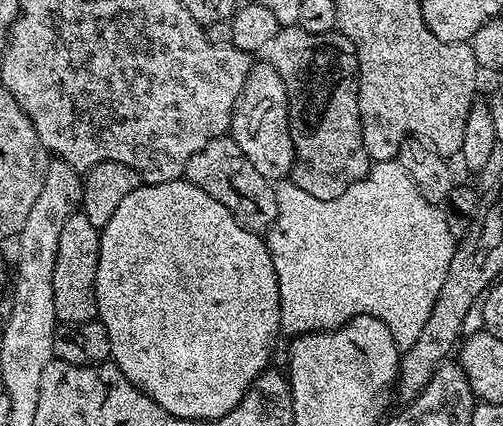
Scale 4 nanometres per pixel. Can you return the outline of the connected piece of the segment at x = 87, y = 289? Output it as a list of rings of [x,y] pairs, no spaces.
[[[81,210],[74,212],[60,229],[60,246],[56,250],[56,266],[52,270],[52,302],[56,302],[56,318],[63,324],[88,322],[98,315],[96,270],[100,230],[88,222]]]

